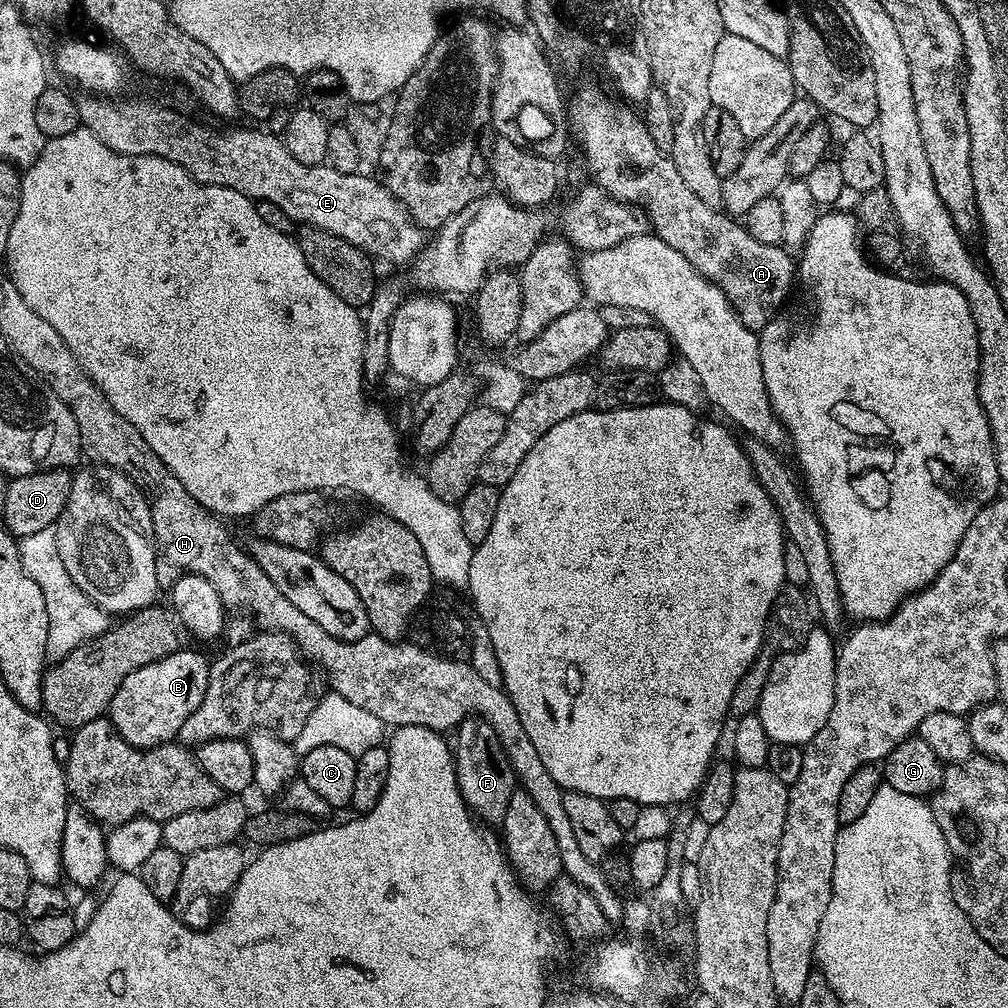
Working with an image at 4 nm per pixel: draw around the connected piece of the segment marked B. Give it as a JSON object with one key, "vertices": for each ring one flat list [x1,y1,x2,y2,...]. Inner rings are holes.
{"vertices":[[181,650,134,670,134,674,126,674,110,709,110,719,118,734,135,748,173,743,180,735,182,722,198,710,198,702,202,702,202,694,206,694,209,667,209,657,200,652]]}

